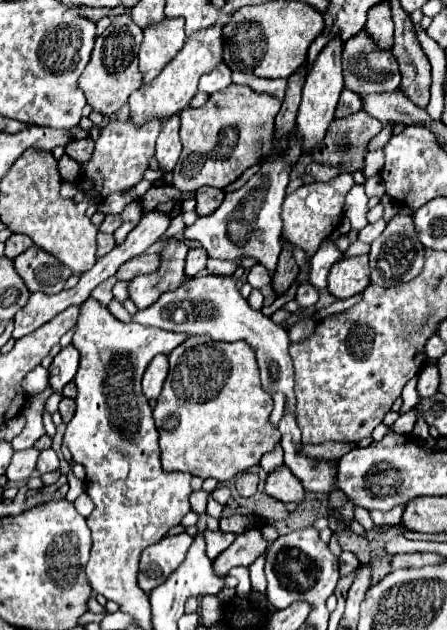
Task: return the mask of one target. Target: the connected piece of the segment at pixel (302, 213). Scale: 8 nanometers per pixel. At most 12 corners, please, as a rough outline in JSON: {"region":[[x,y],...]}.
{"region":[[352,174],[304,184],[282,204],[282,236],[310,258],[338,228]]}

